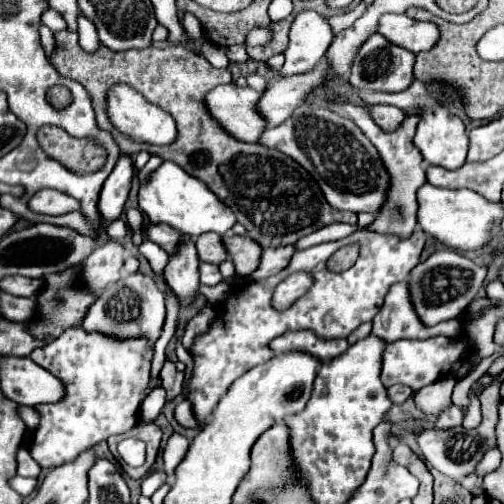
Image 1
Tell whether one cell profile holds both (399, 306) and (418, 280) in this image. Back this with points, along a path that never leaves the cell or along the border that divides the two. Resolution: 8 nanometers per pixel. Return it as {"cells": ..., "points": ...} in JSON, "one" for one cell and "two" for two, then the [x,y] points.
{"cells":"two","points":[[408,281],[410,303],[413,303],[413,310],[426,327],[433,327],[444,321],[458,319]]}

